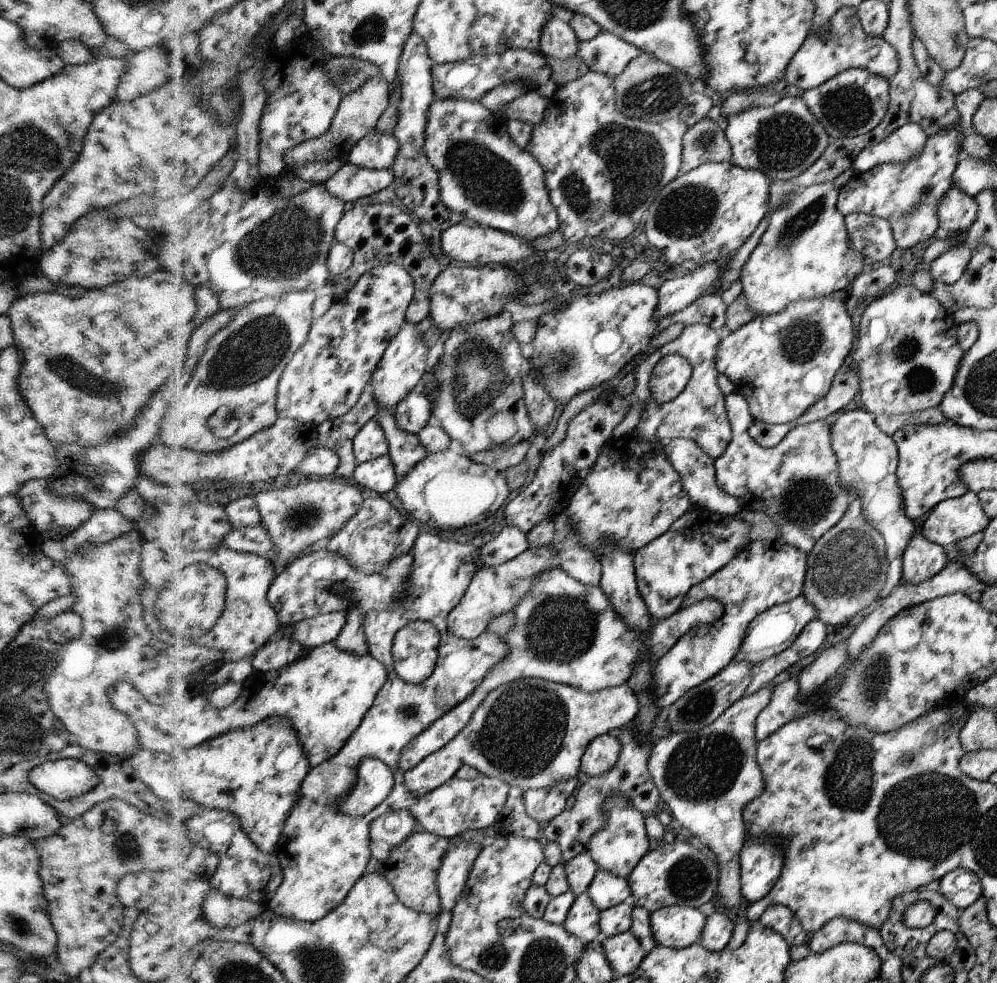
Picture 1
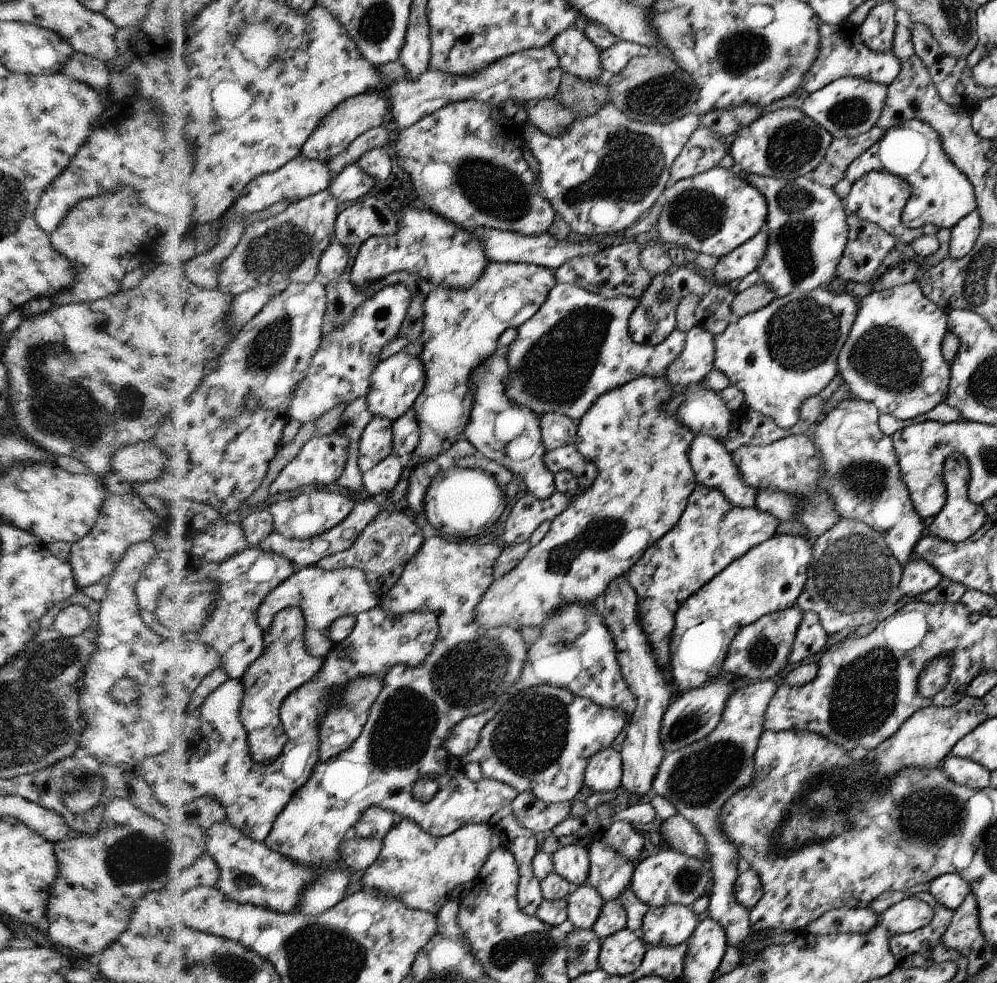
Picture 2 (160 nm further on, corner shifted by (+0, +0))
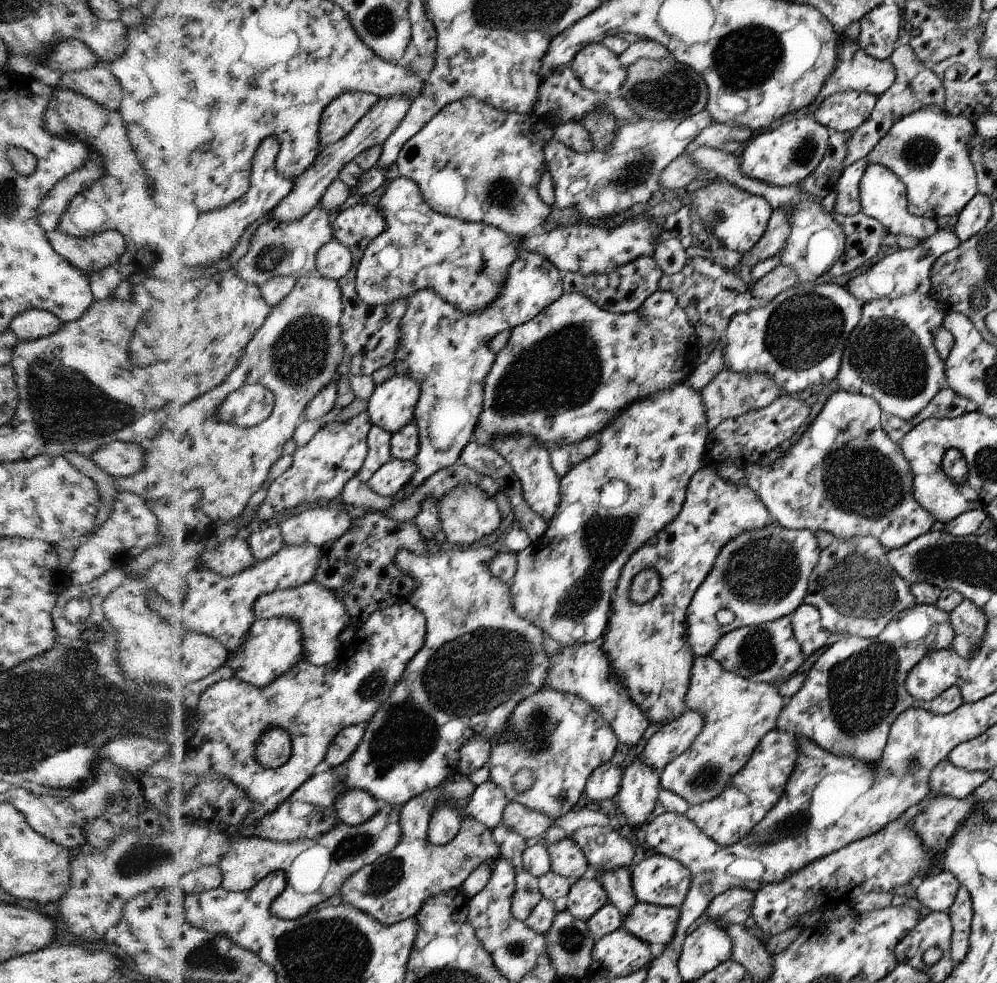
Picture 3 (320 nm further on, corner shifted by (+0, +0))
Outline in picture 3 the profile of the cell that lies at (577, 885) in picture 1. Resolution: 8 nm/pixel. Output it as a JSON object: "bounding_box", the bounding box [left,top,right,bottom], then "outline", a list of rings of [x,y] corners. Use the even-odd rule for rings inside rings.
{"bounding_box":[547,836,589,881],"outline":[[[566,836],[547,846],[551,870],[571,881],[576,881],[589,869],[584,851],[575,840]]]}

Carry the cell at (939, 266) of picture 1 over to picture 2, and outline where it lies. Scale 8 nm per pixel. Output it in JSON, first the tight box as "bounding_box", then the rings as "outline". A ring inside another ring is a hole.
{"bounding_box":[950,209,981,258],"outline":[[[976,209],[951,228],[950,258],[962,258],[970,252],[981,227],[981,216],[978,212],[979,210]]]}

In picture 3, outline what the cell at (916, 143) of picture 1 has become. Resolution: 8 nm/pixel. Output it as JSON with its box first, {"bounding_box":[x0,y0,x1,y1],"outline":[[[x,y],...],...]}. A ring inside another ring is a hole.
{"bounding_box":[834,105,978,219],"outline":[[[940,105],[913,110],[896,121],[886,136],[864,157],[846,166],[835,182],[834,213],[853,216],[862,209],[859,182],[868,166],[884,165],[897,174],[907,187],[907,205],[912,215],[936,219],[954,216],[978,192],[978,175],[971,161],[971,140],[977,130],[974,123],[963,116],[952,116]]]}

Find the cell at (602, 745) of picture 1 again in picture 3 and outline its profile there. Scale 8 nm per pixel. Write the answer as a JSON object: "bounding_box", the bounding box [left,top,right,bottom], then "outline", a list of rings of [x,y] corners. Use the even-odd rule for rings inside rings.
{"bounding_box":[587,762,622,802],"outline":[[[611,762],[600,765],[594,773],[591,774],[587,782],[587,795],[590,800],[600,802],[614,798],[622,788],[622,770],[620,766]]]}

